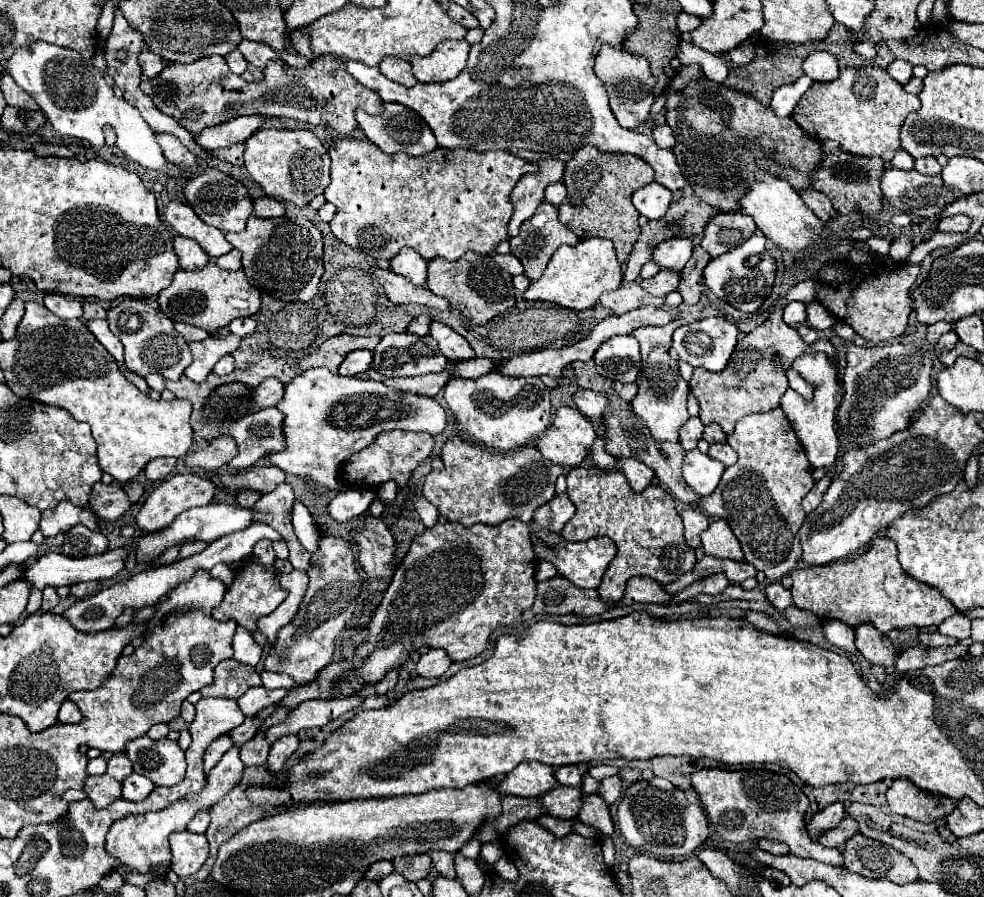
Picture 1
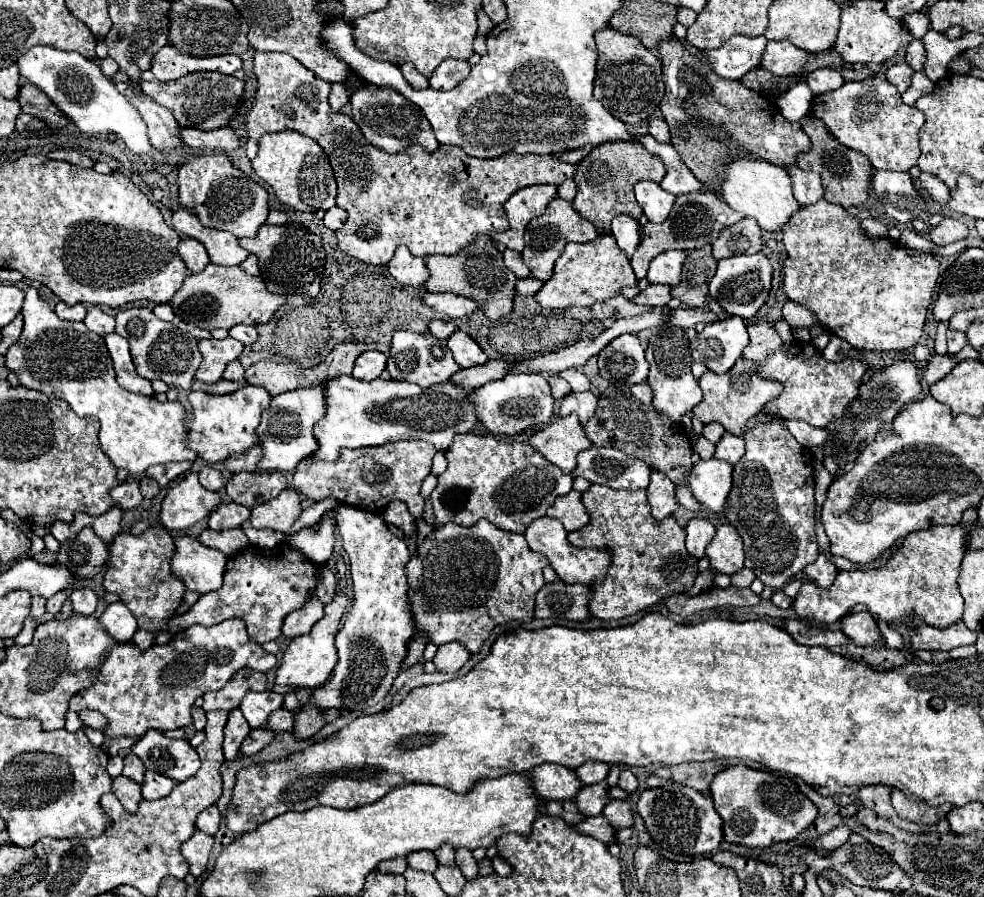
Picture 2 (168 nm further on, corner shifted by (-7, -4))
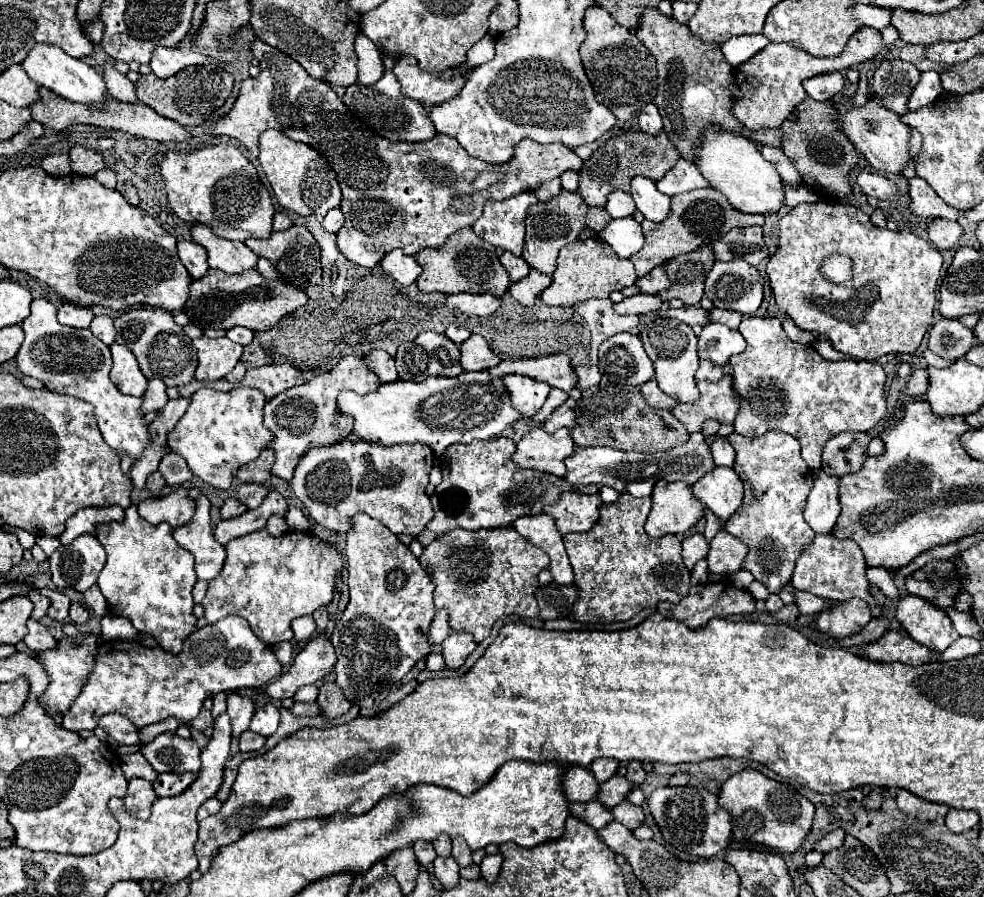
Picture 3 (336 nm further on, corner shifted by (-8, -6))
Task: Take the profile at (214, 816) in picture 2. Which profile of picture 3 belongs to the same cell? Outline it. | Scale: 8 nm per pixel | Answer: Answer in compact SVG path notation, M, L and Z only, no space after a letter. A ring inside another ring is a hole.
M209 798L207 802L201 804L201 808L199 808L199 812L197 812L197 820L203 820L203 818L207 818L207 816L217 814L219 808L221 808L221 802L219 802L217 798Z

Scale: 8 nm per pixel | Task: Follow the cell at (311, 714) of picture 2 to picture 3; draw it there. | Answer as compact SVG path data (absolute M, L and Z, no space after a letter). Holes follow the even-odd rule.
M323 682L321 684L317 704L321 706L321 714L325 718L337 718L351 708L349 700L345 700L341 688L337 688L335 682Z

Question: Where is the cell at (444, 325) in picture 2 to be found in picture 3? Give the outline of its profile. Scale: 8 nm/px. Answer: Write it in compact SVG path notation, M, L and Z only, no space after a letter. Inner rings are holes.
M451 324L449 328L447 328L447 338L449 340L453 340L455 344L463 344L469 336L471 336L471 332L469 330L465 330L465 328L461 328L461 326L457 326L457 324Z

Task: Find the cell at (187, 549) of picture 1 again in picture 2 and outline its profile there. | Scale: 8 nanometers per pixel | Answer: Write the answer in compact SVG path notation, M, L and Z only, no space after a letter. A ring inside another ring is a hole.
M230 502L230 504L220 504L208 520L208 526L216 532L220 530L228 530L228 528L238 528L242 526L246 520L250 518L250 508Z

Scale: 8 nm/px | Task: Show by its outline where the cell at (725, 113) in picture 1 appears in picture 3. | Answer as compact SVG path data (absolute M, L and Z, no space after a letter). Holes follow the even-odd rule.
M643 8L635 34L657 60L655 106L663 118L663 132L669 136L685 160L695 160L699 134L707 124L717 124L731 132L743 134L753 142L771 146L781 144L781 130L745 132L743 126L733 118L729 108L733 106L733 100L737 100L739 92L733 78L733 66L725 60L717 44L705 44L703 40L697 40L689 32L689 26L663 16L659 8Z

